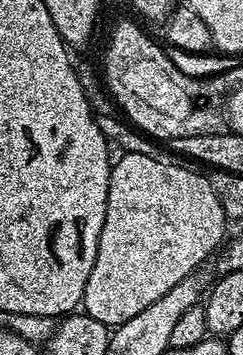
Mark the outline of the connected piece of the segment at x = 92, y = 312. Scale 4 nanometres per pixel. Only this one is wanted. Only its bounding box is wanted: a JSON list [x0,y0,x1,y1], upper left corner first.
[83,152,227,326]

